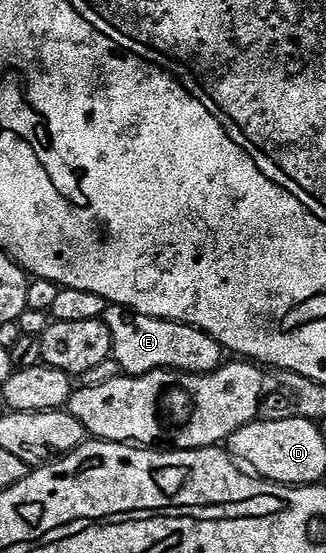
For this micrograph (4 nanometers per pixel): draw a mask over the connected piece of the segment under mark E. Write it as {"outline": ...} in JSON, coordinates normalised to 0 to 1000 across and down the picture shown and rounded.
{"outline":[[[325,552],[316,580],[340,600],[344,647],[387,678],[460,676],[469,669],[540,669],[574,676],[644,676],[681,660],[684,629],[641,604],[558,582],[515,582],[417,568],[387,553]]]}

